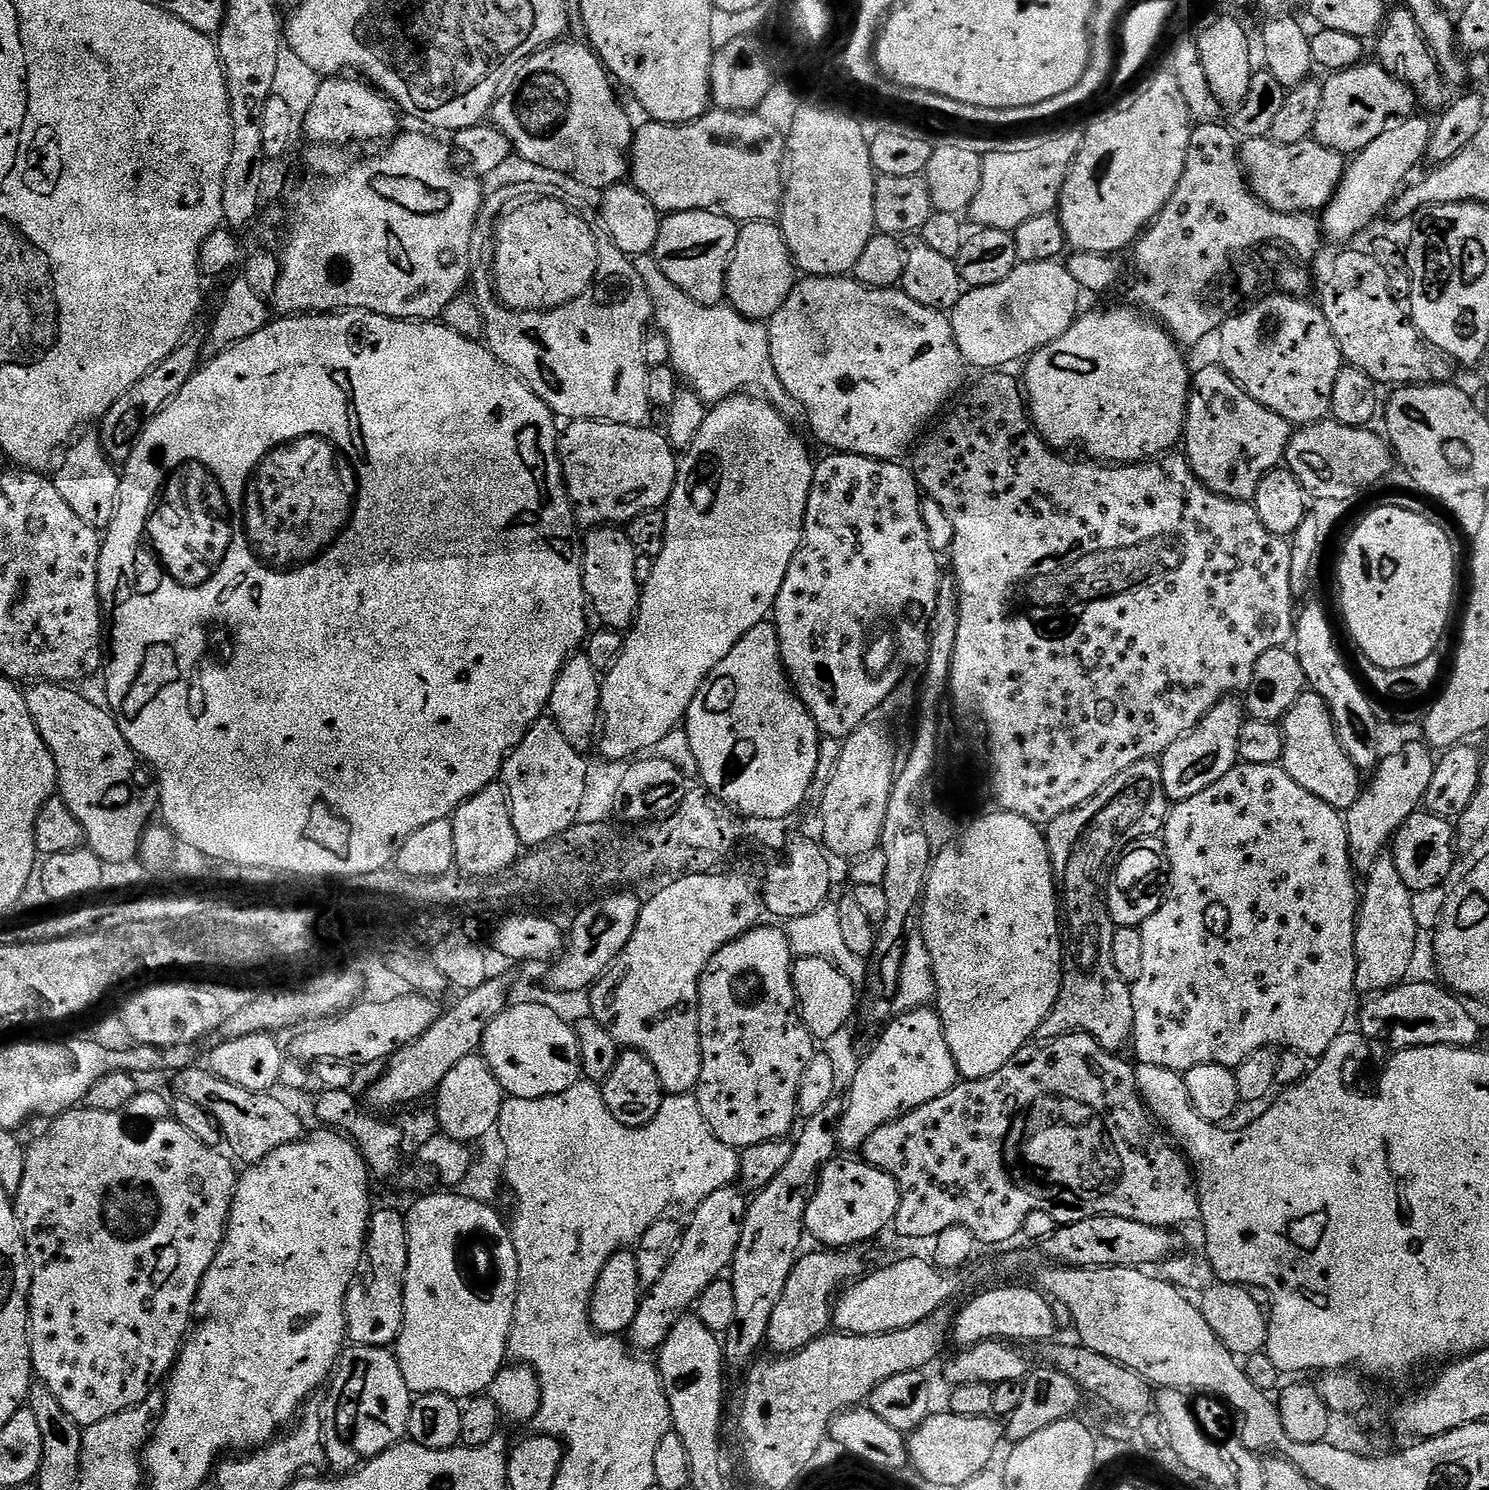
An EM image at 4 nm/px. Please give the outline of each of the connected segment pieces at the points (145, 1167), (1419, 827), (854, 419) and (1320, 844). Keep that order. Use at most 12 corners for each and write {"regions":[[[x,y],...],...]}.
{"regions":[[[77,1106],[24,1153],[35,1379],[153,1395],[238,1168]],[[1418,810],[1390,858],[1413,892],[1441,887],[1458,841],[1451,819]],[[797,279],[767,321],[836,454],[907,457],[966,365],[899,287]],[[1238,762],[1169,811],[1141,1064],[1319,1058],[1356,986],[1343,815]]]}

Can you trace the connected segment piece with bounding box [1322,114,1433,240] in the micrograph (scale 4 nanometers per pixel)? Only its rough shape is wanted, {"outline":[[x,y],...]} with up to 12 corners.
{"outline":[[1423,115],[1355,153],[1322,210],[1352,240],[1389,211],[1428,154]]}

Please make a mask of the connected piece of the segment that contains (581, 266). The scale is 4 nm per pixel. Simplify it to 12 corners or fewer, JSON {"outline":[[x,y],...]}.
{"outline":[[561,199],[497,225],[493,285],[547,311],[595,279],[597,242]]}

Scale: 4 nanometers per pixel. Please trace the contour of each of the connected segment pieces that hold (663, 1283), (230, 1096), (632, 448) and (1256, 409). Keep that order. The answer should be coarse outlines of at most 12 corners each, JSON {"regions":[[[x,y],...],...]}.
{"regions":[[[736,1186],[696,1205],[627,1343],[659,1350],[729,1271],[748,1206]],[[204,1066],[175,1080],[216,1119],[227,1151],[256,1164],[305,1135],[276,1094],[242,1090]],[[574,420],[559,437],[577,525],[667,505],[663,431]],[[1219,363],[1190,380],[1182,448],[1210,491],[1255,501],[1293,431]]]}

